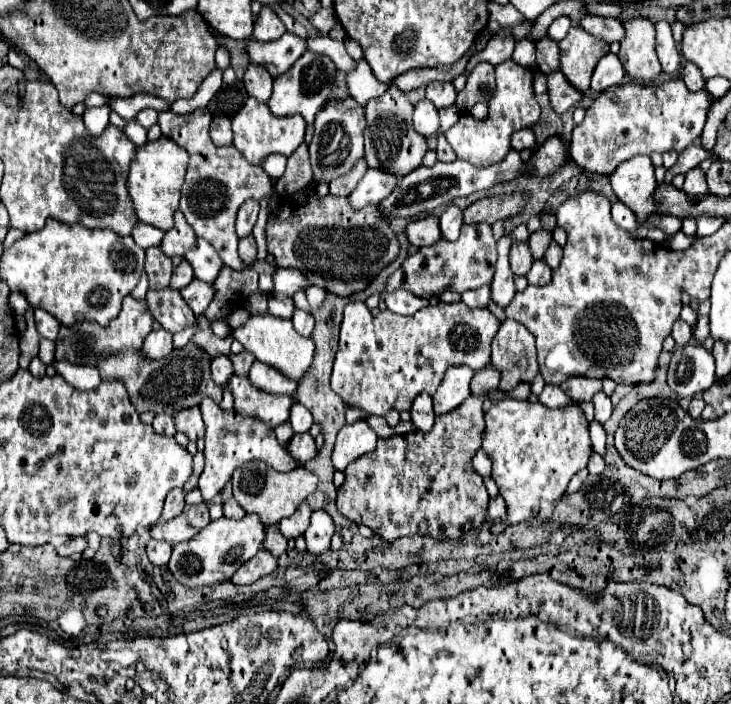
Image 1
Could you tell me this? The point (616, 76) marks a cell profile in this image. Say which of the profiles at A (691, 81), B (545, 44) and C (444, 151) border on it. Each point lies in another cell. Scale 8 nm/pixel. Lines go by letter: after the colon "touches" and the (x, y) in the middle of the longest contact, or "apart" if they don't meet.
A: apart
B: apart
C: apart

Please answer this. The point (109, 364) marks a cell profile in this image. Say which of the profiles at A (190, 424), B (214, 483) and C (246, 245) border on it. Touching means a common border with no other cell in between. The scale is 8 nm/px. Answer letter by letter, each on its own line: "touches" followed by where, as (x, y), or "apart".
A: touches (185, 408)
B: touches (210, 398)
C: apart

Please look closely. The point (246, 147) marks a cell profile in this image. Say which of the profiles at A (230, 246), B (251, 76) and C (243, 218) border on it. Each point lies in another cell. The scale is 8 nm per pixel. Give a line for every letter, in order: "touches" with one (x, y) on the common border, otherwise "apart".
A: touches (244, 157)
B: touches (257, 99)
C: apart

